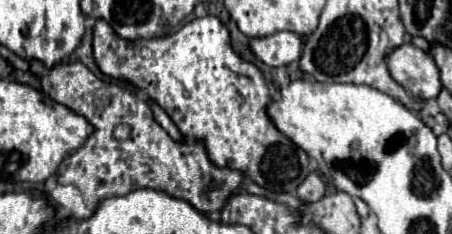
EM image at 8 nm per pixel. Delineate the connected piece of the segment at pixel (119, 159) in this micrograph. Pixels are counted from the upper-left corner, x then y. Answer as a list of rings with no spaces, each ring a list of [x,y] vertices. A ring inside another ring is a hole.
[[[33,61],[31,63],[31,71],[41,79],[43,83],[43,91],[55,99],[57,103],[69,107],[71,111],[75,111],[77,115],[85,117],[95,129],[93,133],[89,135],[89,139],[83,143],[83,147],[79,147],[75,153],[67,155],[63,159],[63,163],[59,165],[59,183],[71,183],[71,185],[77,185],[83,199],[85,199],[85,205],[89,209],[95,209],[99,205],[99,201],[107,199],[107,197],[115,197],[115,195],[127,195],[135,189],[143,189],[143,187],[151,187],[151,189],[157,189],[157,191],[165,191],[167,195],[171,197],[177,197],[177,199],[183,199],[187,203],[191,203],[197,211],[209,215],[209,213],[215,213],[215,211],[221,211],[225,201],[233,195],[233,193],[239,193],[239,185],[241,185],[241,173],[235,171],[235,169],[227,169],[227,167],[217,167],[209,161],[207,153],[205,153],[205,147],[203,143],[193,143],[193,145],[187,145],[187,143],[175,143],[167,131],[153,119],[153,113],[147,105],[147,101],[141,101],[137,99],[131,91],[119,87],[119,85],[113,85],[113,83],[105,83],[101,81],[95,73],[91,73],[83,63],[61,63],[53,69],[47,69],[43,63],[39,61]],[[119,123],[127,123],[131,125],[131,137],[127,141],[117,141],[113,137],[113,129],[119,125]]]

